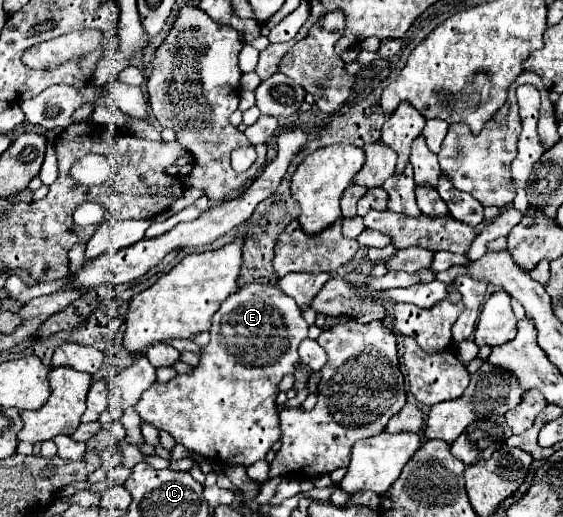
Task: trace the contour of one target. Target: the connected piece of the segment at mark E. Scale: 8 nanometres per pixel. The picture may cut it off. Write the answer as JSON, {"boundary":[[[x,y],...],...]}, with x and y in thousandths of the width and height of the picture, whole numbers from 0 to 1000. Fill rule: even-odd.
{"boundary":[[[456,547],[435,551],[410,571],[375,621],[375,660],[357,675],[353,706],[346,706],[336,725],[311,725],[290,745],[275,741],[261,760],[254,760],[240,791],[254,814],[268,818],[282,834],[297,834],[307,841],[311,857],[364,880],[375,896],[442,903],[446,896],[471,888],[474,872],[499,845],[488,783],[496,756],[492,745],[506,725],[524,721],[524,706],[531,702],[528,671],[545,652],[549,629],[517,574],[503,571],[492,555]]]}

